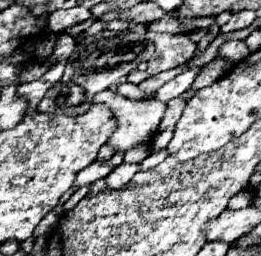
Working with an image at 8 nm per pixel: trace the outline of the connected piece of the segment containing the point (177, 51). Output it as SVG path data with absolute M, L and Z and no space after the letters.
M149 32L147 36L155 44L155 54L149 60L149 68L145 72L135 70L126 77L126 81L135 85L159 72L171 70L171 68L191 60L197 52L197 44L185 34L153 34L153 32Z

